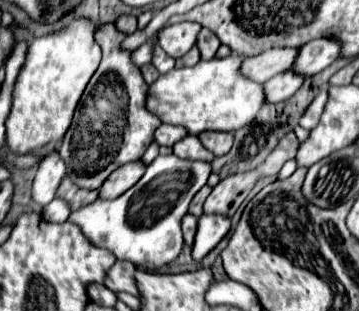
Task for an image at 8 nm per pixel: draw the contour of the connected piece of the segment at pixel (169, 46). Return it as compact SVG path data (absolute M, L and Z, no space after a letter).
M175 23L163 27L159 33L159 45L167 55L177 59L195 45L199 31L201 31L199 23Z

